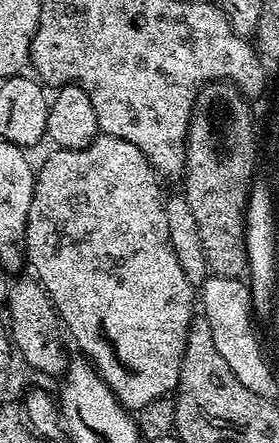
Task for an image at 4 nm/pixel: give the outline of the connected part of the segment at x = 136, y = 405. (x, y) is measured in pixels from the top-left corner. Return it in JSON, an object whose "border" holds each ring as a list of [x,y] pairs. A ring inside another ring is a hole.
{"border":[[[106,134],[97,135],[95,141],[90,145],[86,145],[82,149],[66,149],[65,151],[56,149],[53,150],[53,155],[45,161],[44,164],[39,164],[36,171],[36,184],[34,185],[34,197],[30,201],[30,213],[28,214],[28,220],[26,221],[26,229],[24,230],[24,258],[27,266],[32,266],[31,274],[34,276],[40,286],[49,297],[56,314],[59,315],[59,322],[63,324],[68,331],[72,334],[74,342],[80,346],[79,354],[87,359],[87,362],[91,363],[96,368],[96,372],[106,381],[106,385],[114,393],[114,397],[118,397],[118,401],[122,406],[127,407],[129,411],[133,413],[141,412],[144,407],[150,405],[154,401],[163,400],[165,397],[171,396],[173,392],[180,386],[180,370],[182,369],[182,357],[184,356],[184,350],[186,349],[186,337],[188,336],[188,330],[192,324],[194,318],[194,312],[192,312],[192,299],[194,303],[194,286],[187,280],[185,273],[182,271],[181,266],[178,263],[178,259],[175,256],[174,245],[170,241],[170,228],[167,225],[166,209],[164,208],[165,192],[160,192],[161,180],[158,178],[156,171],[150,165],[150,161],[142,153],[142,149],[138,149],[138,145],[130,145],[130,141],[122,141],[122,137],[110,137]]]}

